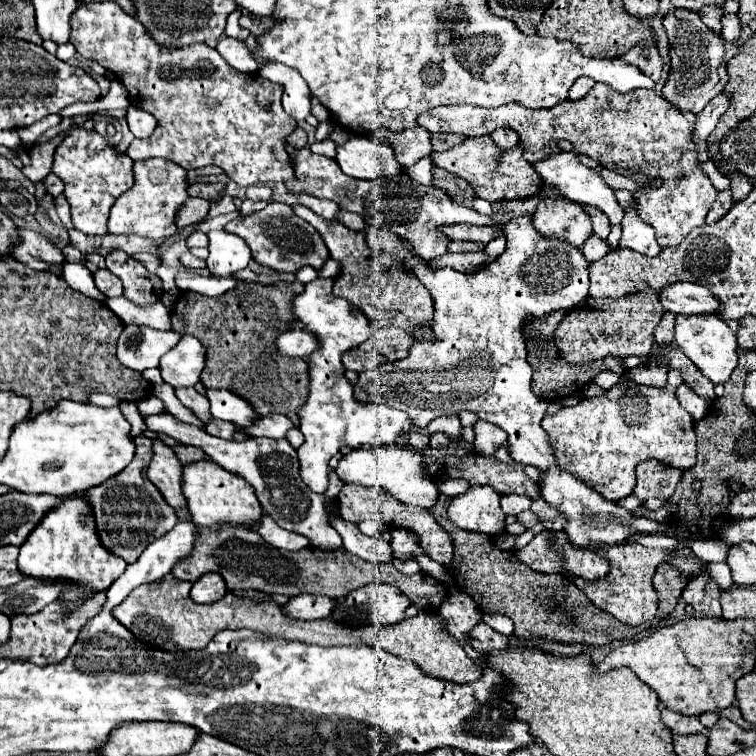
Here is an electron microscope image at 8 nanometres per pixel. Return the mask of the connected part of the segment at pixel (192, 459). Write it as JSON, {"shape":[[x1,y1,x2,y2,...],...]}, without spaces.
{"shape":[[178,445,178,447,174,449,174,453,176,453,176,457,178,457,184,465,196,463,196,461,200,461,202,457,206,457,206,455,202,453,202,449,198,449,198,447,190,447,190,445]]}

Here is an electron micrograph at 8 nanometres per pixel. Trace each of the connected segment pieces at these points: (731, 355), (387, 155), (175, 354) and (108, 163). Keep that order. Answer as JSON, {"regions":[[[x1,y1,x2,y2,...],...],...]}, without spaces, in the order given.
{"regions":[[[676,315,676,345,712,383,726,383,738,365,736,333,718,315,710,319,706,315]],[[352,137,340,145,336,161,346,175,356,179,380,179,402,173,394,151,368,137]],[[182,335,168,355,160,359,162,379,172,387,190,387,200,383,205,366,206,350,196,337]],[[76,129,74,135,64,139,64,143,54,153,52,173,64,181,64,195,72,209,72,223,78,231,88,235,106,235,108,211,124,191,134,185,134,161,116,151,100,133,94,129]]]}

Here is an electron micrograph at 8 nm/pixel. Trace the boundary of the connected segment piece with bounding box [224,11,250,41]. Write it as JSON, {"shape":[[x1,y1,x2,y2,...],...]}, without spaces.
{"shape":[[234,11,227,18,227,24,224,33,228,37,234,37,241,41,245,41,250,35,250,31,239,25,240,12]]}

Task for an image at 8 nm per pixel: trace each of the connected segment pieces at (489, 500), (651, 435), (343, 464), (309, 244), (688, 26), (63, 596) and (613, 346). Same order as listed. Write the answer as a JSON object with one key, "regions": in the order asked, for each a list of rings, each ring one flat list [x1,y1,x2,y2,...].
{"regions":[[[474,485,454,497,448,505,448,517,460,529,486,535,500,535,506,527,506,515,500,509,500,493,490,485]],[[672,369,668,371,666,389,618,383,600,397,582,399,574,407,562,407,554,415,544,415,542,427,550,435,558,463,592,483,608,501,632,495,634,469,646,459,656,459,682,471,690,469,696,463,696,435,694,419,674,395,680,383,680,371]],[[390,445,388,449,354,449,346,453,338,465,338,475,344,483,356,485,378,485,390,491,398,501,414,507,430,509,438,501,438,487,422,475,422,455,412,453,410,449]],[[268,203,260,211,254,211,246,217,240,215,238,219,230,221,224,229,228,233,242,237,248,243,252,251,252,259,256,263,282,273,296,273,304,265,310,265,316,271,320,271,330,255,320,233,310,223,300,219,290,205,284,205,284,203]],[[672,9,664,17,664,27,670,39,670,73,668,81,662,87,662,97,672,103,672,107,678,107,682,113,698,115,706,103,718,95,728,83,726,73,726,59,724,59,724,43,722,39,708,29,700,15,688,9]],[[74,495,30,533,26,543,20,547,20,557,18,557,18,569,26,577,42,579,42,581,60,581,68,583,60,593,60,601,66,607,66,615,76,611,86,599,94,597,96,593,102,593,122,575,126,569,126,561,118,559,116,555,110,555,100,543,98,543,98,533,94,531,94,517,90,515,90,505,80,497]],[[648,291,648,295,630,295,630,299,588,297,556,327,556,347,562,359,566,359,568,363,588,363,594,359,604,359,608,355,648,355,654,341,646,339,654,339,654,329,664,317,664,313,666,311,658,299,658,291]]]}

